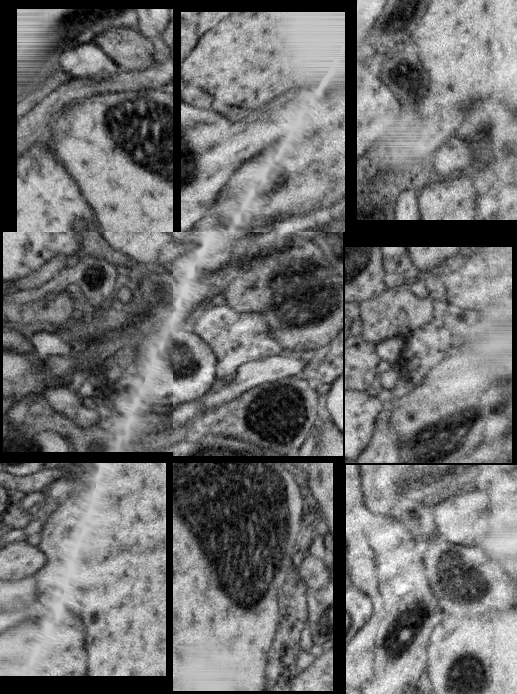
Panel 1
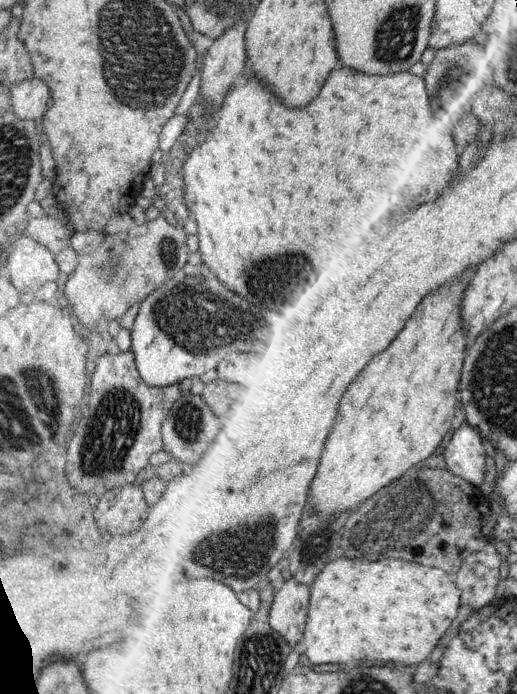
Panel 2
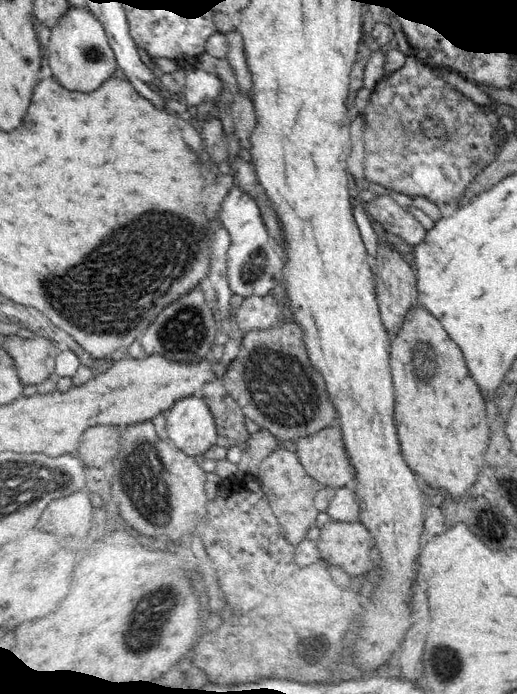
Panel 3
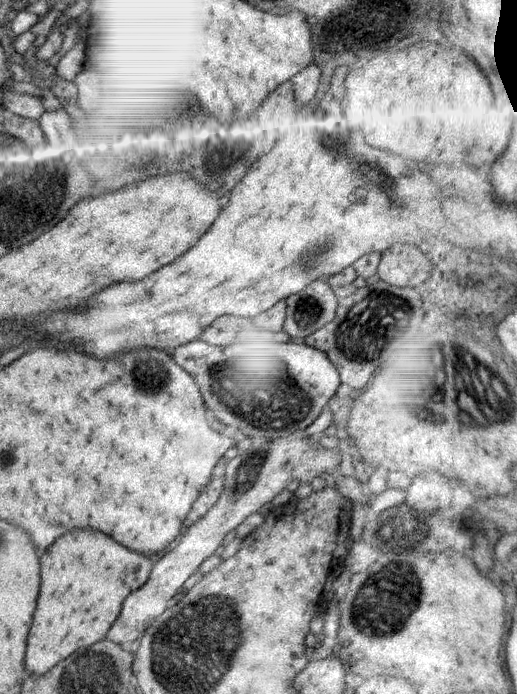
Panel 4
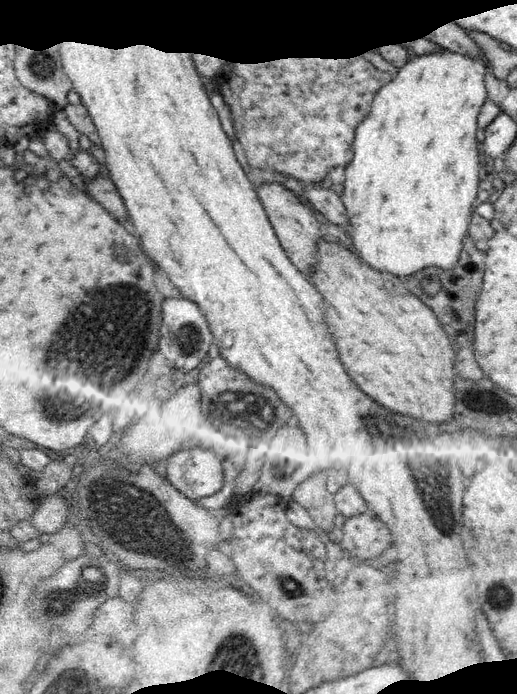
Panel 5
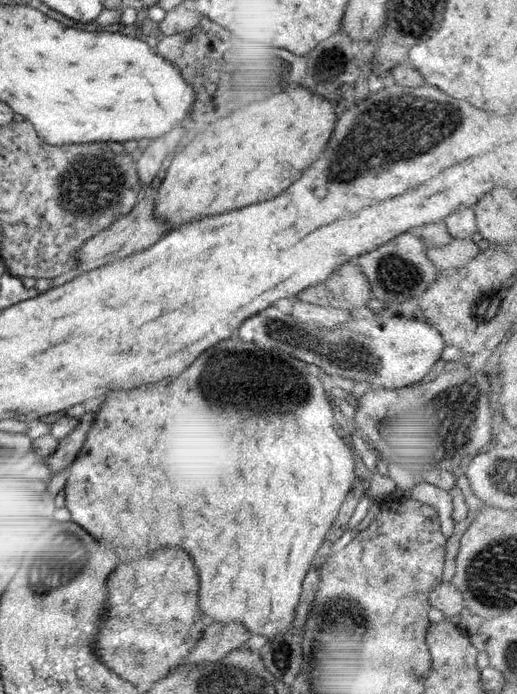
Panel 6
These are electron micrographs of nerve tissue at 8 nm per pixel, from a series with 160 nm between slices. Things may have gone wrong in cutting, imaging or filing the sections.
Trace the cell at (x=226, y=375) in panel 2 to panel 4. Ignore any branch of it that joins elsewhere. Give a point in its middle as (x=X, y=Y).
(x=224, y=332)

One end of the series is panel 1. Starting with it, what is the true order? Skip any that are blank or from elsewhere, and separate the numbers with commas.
1, 3, 5, 6, 2, 4

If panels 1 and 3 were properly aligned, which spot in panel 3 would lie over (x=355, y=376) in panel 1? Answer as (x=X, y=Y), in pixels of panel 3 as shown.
(x=227, y=438)

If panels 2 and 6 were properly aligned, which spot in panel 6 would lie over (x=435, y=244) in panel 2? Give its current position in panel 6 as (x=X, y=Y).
(x=110, y=332)

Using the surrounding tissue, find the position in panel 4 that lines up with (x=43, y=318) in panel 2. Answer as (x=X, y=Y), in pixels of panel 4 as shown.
(x=402, y=447)

